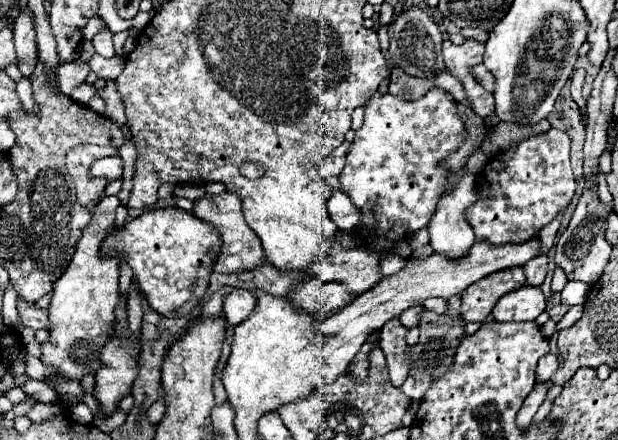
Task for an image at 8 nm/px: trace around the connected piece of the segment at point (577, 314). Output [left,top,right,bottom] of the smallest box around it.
[556,307,582,331]

